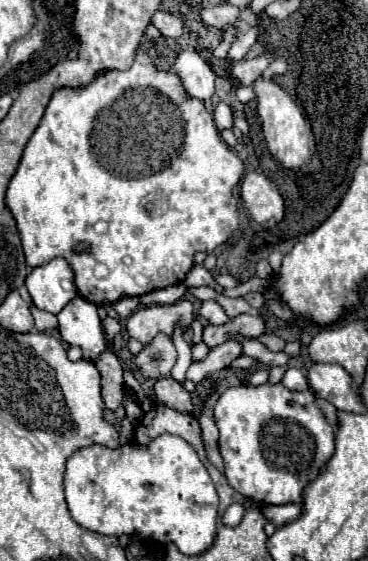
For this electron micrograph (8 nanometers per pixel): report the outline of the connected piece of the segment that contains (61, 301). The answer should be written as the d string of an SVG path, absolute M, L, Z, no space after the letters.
M53 259L47 265L35 267L27 275L25 285L33 305L49 313L59 313L73 297L77 297L73 273L65 259Z

